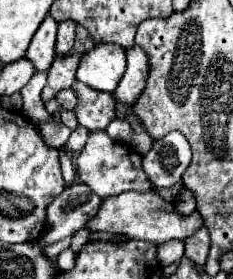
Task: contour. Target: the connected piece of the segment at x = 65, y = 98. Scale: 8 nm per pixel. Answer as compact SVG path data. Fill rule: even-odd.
M64 89L64 91L60 91L60 93L56 95L56 99L58 99L66 109L74 111L74 107L76 107L76 93L74 93L72 89Z

